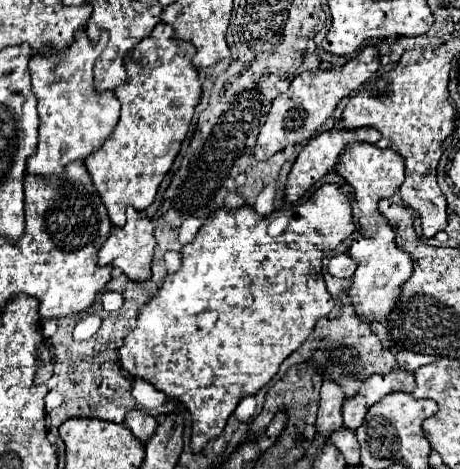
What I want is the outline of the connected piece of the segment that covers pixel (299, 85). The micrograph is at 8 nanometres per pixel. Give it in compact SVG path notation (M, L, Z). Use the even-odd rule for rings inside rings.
M367 45L341 69L327 69L327 71L317 69L317 71L299 73L291 81L291 87L273 101L267 121L257 137L255 157L259 161L265 161L265 159L273 157L275 153L283 151L287 145L299 145L299 143L305 143L307 139L311 139L317 133L317 129L323 125L323 121L327 117L331 117L331 113L339 105L339 101L343 97L351 95L351 91L357 91L379 69L379 59L381 59L379 49L375 45Z

